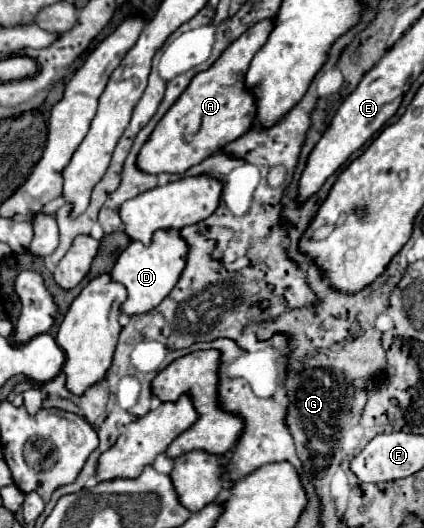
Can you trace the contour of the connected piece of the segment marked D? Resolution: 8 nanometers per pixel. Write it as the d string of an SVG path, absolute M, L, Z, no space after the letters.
M159 230L153 236L153 244L145 246L143 242L131 242L117 258L111 276L127 288L127 300L123 304L125 314L145 314L153 310L179 282L183 268L187 264L189 244L179 234L179 230Z

